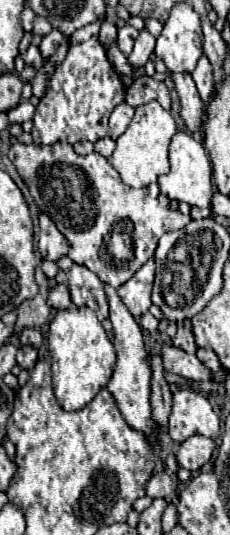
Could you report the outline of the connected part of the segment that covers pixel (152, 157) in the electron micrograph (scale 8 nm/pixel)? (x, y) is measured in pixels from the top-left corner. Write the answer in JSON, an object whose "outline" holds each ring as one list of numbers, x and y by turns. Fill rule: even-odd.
{"outline":[[152,101,142,107,136,107,136,115,128,129,116,139,116,149,110,159,112,167,120,173,120,179,130,187,148,187,156,183,156,179,168,173,168,143,176,133,176,123,172,115,160,107,160,103]]}

